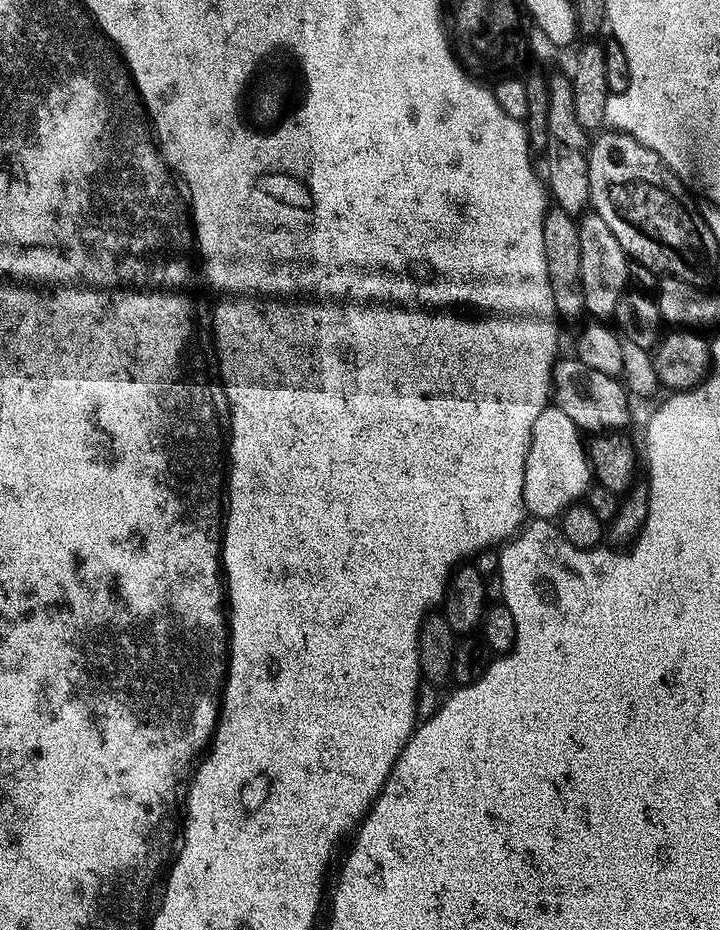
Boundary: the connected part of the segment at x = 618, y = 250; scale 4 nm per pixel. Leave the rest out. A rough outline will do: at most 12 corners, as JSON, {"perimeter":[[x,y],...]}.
{"perimeter":[[598,213],[578,230],[587,315],[611,317],[629,287],[629,258]]}

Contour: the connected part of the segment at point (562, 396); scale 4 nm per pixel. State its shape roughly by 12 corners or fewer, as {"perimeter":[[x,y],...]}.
{"perimeter":[[577,358],[553,364],[550,400],[584,434],[624,430],[628,389]]}

